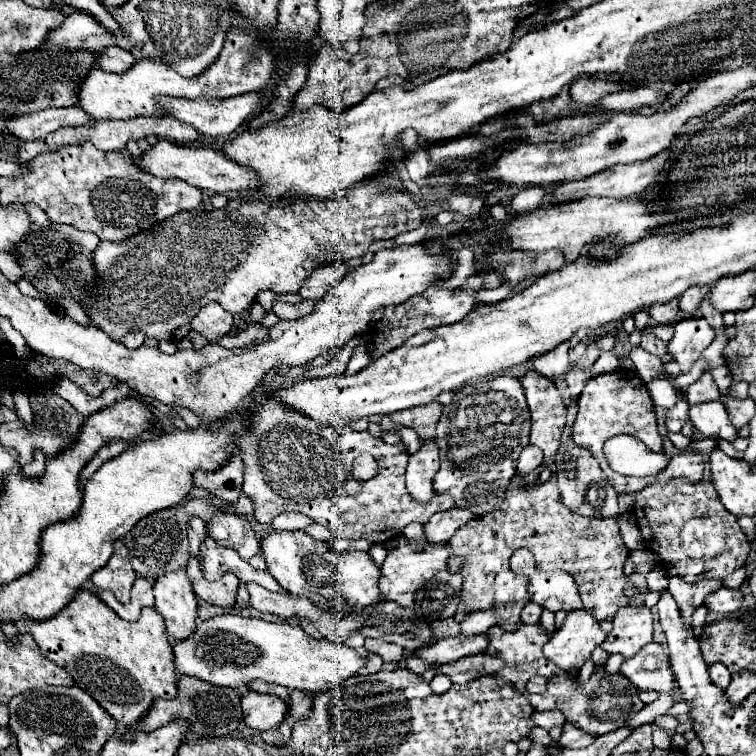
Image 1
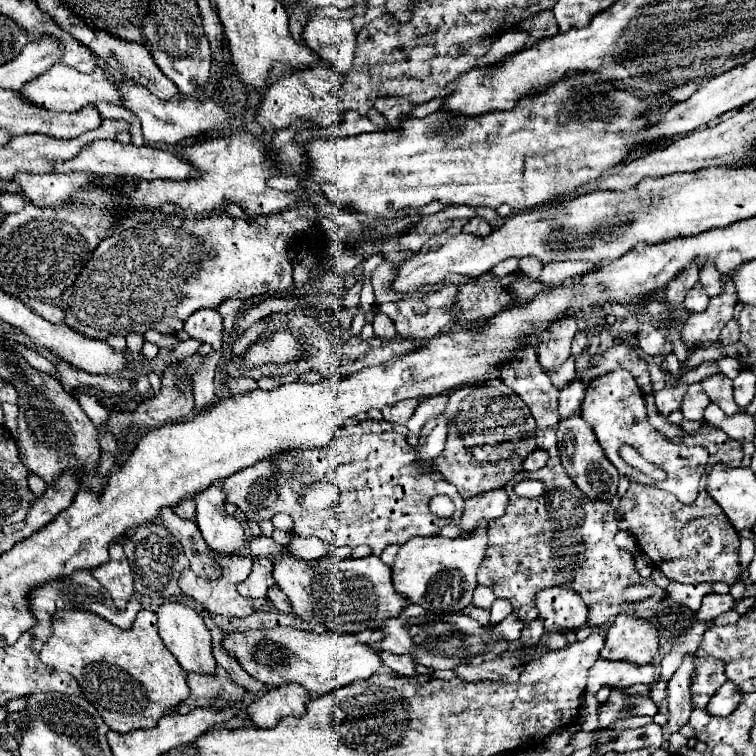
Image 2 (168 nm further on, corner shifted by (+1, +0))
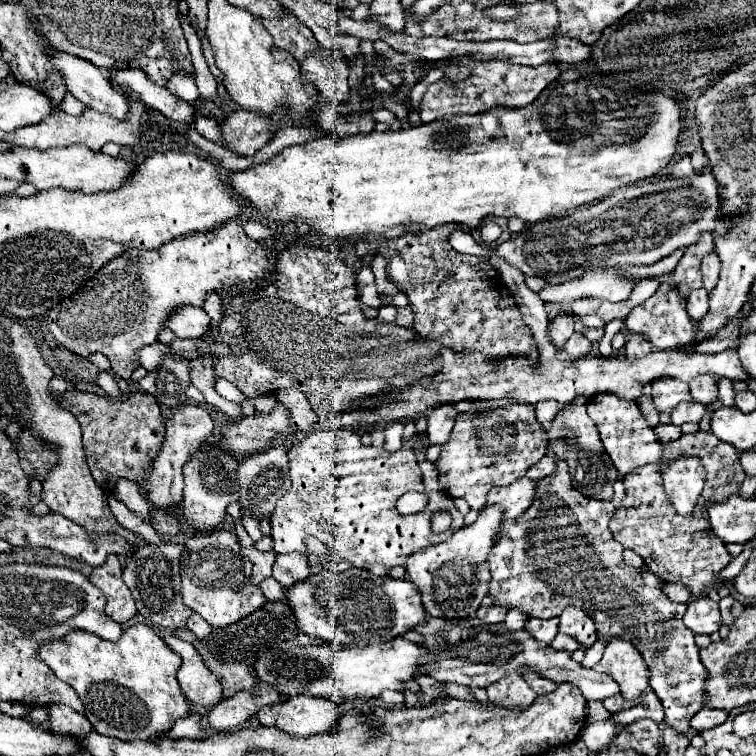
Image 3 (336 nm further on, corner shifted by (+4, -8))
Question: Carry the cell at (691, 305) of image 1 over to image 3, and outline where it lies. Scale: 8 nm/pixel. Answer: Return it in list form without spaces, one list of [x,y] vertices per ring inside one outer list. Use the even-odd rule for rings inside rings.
[[[699,288],[699,290],[693,290],[689,296],[687,296],[687,314],[693,322],[699,322],[709,310],[709,300],[707,300],[707,290],[705,288]]]

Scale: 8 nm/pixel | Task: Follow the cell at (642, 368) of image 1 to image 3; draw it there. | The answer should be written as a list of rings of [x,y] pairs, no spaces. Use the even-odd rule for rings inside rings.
[[[723,378],[717,384],[719,391],[719,401],[728,407],[734,406],[735,390],[733,389],[732,381],[728,378]]]

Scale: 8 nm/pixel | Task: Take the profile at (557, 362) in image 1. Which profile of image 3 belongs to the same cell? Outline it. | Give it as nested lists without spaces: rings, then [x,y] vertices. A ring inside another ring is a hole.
[[[563,312],[563,314],[553,316],[553,320],[549,322],[551,344],[555,344],[555,346],[563,346],[563,344],[569,340],[569,336],[573,334],[573,324],[575,324],[573,314]]]

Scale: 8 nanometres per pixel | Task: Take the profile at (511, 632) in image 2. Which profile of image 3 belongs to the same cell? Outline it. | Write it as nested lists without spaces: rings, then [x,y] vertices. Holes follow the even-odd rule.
[[[531,618],[529,624],[525,624],[529,628],[529,632],[533,632],[533,636],[537,636],[541,642],[551,644],[553,638],[559,632],[559,620],[557,618],[549,618],[549,620],[537,620]]]

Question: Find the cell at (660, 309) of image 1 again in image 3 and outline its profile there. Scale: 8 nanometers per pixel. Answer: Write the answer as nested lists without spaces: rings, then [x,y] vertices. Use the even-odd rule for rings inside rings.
[[[709,232],[701,234],[697,244],[691,244],[685,248],[681,262],[677,264],[675,272],[671,274],[671,282],[675,284],[677,290],[681,290],[681,294],[689,296],[691,290],[703,286],[699,264],[701,264],[701,258],[705,254],[709,254],[711,250],[713,250],[713,234],[709,234]]]

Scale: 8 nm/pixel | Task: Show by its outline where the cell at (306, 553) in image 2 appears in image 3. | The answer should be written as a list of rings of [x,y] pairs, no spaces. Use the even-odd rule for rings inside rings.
[[[279,554],[273,566],[273,578],[283,586],[291,588],[309,576],[309,564],[303,554]]]

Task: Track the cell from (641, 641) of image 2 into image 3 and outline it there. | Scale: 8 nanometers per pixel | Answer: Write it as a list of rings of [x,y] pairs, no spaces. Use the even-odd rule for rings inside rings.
[[[611,638],[607,642],[605,654],[595,670],[609,674],[619,684],[625,700],[635,700],[649,686],[649,670],[645,660],[633,648],[633,644],[621,638]]]

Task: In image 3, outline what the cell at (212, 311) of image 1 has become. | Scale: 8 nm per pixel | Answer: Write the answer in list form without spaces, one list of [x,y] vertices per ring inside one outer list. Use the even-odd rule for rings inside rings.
[[[187,304],[171,312],[171,316],[167,318],[167,328],[177,338],[201,338],[209,328],[209,316],[203,308]]]

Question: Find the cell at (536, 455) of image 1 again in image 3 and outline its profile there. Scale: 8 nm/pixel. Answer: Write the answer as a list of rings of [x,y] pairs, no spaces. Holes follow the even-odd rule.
[[[545,456],[545,458],[541,458],[535,466],[531,466],[531,468],[529,468],[527,476],[529,476],[529,478],[533,478],[533,480],[541,480],[541,478],[545,478],[545,476],[553,474],[555,466],[557,466],[557,458],[555,458],[555,456]]]

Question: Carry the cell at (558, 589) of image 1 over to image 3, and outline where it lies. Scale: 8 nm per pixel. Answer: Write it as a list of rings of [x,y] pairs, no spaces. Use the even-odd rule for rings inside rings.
[[[565,608],[563,614],[559,616],[559,620],[561,620],[559,632],[573,636],[585,648],[595,644],[595,640],[597,640],[595,622],[583,610],[579,610],[579,608]]]

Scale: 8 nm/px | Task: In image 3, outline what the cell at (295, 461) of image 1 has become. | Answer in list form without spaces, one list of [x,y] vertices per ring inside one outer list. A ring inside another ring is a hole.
[[[315,430],[311,432],[305,440],[292,447],[288,453],[289,468],[291,468],[291,488],[287,494],[277,502],[275,512],[271,514],[271,538],[273,538],[273,548],[277,554],[287,554],[287,552],[299,552],[305,554],[305,538],[307,536],[317,536],[329,546],[329,552],[325,556],[309,556],[309,564],[317,562],[339,562],[347,560],[353,568],[365,568],[373,572],[375,576],[389,576],[389,570],[395,566],[403,566],[405,560],[417,552],[419,548],[425,548],[429,544],[437,544],[453,536],[455,530],[463,526],[463,516],[457,512],[453,506],[453,500],[441,492],[429,492],[429,504],[423,512],[403,516],[397,512],[395,502],[399,500],[401,494],[409,490],[419,490],[425,492],[425,484],[421,478],[419,470],[419,460],[413,450],[401,448],[397,452],[387,452],[385,448],[373,448],[373,446],[363,446],[359,436],[351,430]],[[437,510],[445,510],[451,514],[453,524],[449,526],[447,532],[435,534],[431,530],[431,514]],[[319,522],[331,522],[331,530],[323,530]]]

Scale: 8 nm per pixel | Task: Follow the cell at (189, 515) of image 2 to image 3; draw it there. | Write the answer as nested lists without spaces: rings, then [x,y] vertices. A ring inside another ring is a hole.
[[[185,404],[181,408],[171,410],[167,424],[165,424],[165,442],[153,462],[153,470],[151,476],[141,482],[141,492],[145,492],[147,500],[155,506],[175,506],[177,502],[183,500],[183,464],[191,458],[191,452],[199,448],[201,442],[205,442],[209,438],[209,434],[213,434],[213,420],[209,416],[209,410],[197,406],[197,404]]]

